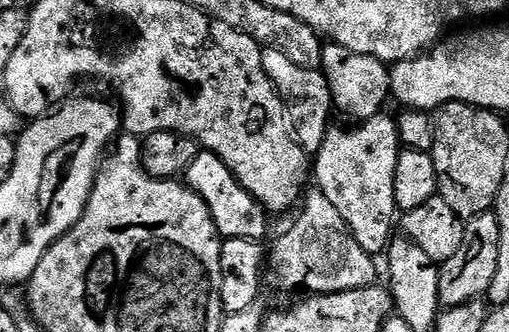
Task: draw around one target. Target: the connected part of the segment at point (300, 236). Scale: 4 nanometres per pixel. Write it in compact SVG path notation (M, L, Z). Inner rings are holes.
M318 188L312 189L302 199L302 206L299 219L269 250L269 270L275 273L276 280L287 290L295 290L300 286L307 290L303 292L311 294L332 294L372 285L376 281L376 259L365 253L361 244L357 244L345 220L341 220L341 212L329 204L329 200Z

